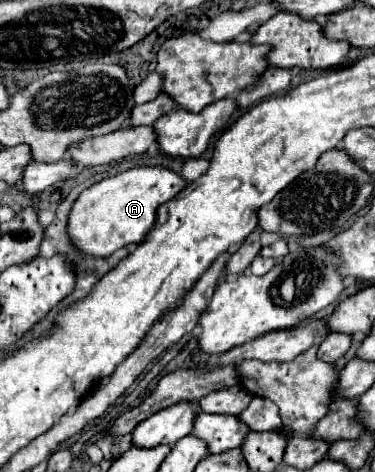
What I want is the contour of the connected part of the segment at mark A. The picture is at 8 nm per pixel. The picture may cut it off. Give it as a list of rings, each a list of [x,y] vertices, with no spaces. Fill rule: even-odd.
[[[140,165],[116,173],[114,177],[106,177],[100,183],[82,191],[76,199],[68,219],[70,241],[80,251],[94,257],[108,257],[120,247],[140,243],[154,227],[158,207],[174,199],[186,185],[188,181],[182,175],[158,165]]]

